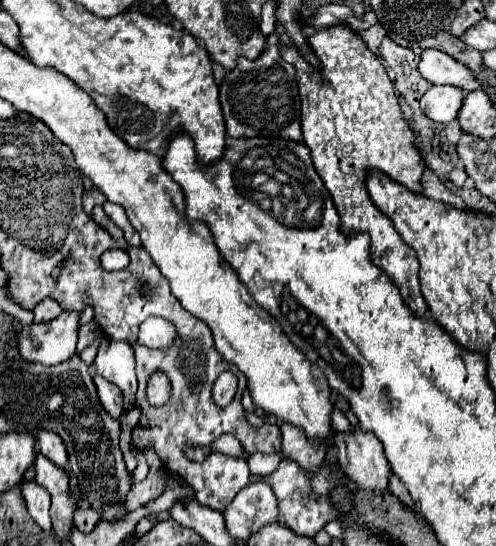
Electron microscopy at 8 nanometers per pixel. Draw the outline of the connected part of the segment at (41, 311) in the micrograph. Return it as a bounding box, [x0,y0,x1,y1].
[34,300,62,322]

